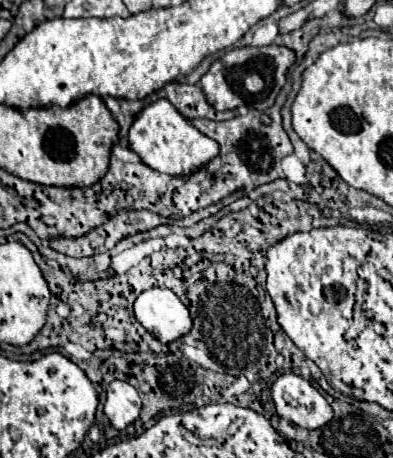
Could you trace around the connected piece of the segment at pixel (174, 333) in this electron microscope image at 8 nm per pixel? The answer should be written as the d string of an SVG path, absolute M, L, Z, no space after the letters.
M150 288L134 302L136 320L160 342L174 342L192 330L190 310L170 288Z

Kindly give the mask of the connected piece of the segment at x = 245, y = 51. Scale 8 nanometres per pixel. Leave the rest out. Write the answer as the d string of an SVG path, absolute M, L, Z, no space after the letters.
M278 44L262 46L262 48L236 48L226 52L220 60L216 60L210 70L202 76L200 86L206 94L206 100L216 110L234 110L238 106L256 108L260 112L268 110L282 86L286 84L286 72L296 62L294 50Z

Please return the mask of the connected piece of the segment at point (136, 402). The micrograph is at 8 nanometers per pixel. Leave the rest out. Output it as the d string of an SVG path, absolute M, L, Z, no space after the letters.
M114 380L108 388L104 414L116 430L124 430L140 414L140 396L134 386L122 380Z

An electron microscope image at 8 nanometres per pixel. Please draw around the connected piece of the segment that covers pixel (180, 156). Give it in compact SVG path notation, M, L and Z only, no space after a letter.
M158 100L136 116L130 128L130 148L146 166L170 176L190 176L220 152L218 142L196 130L168 100Z

